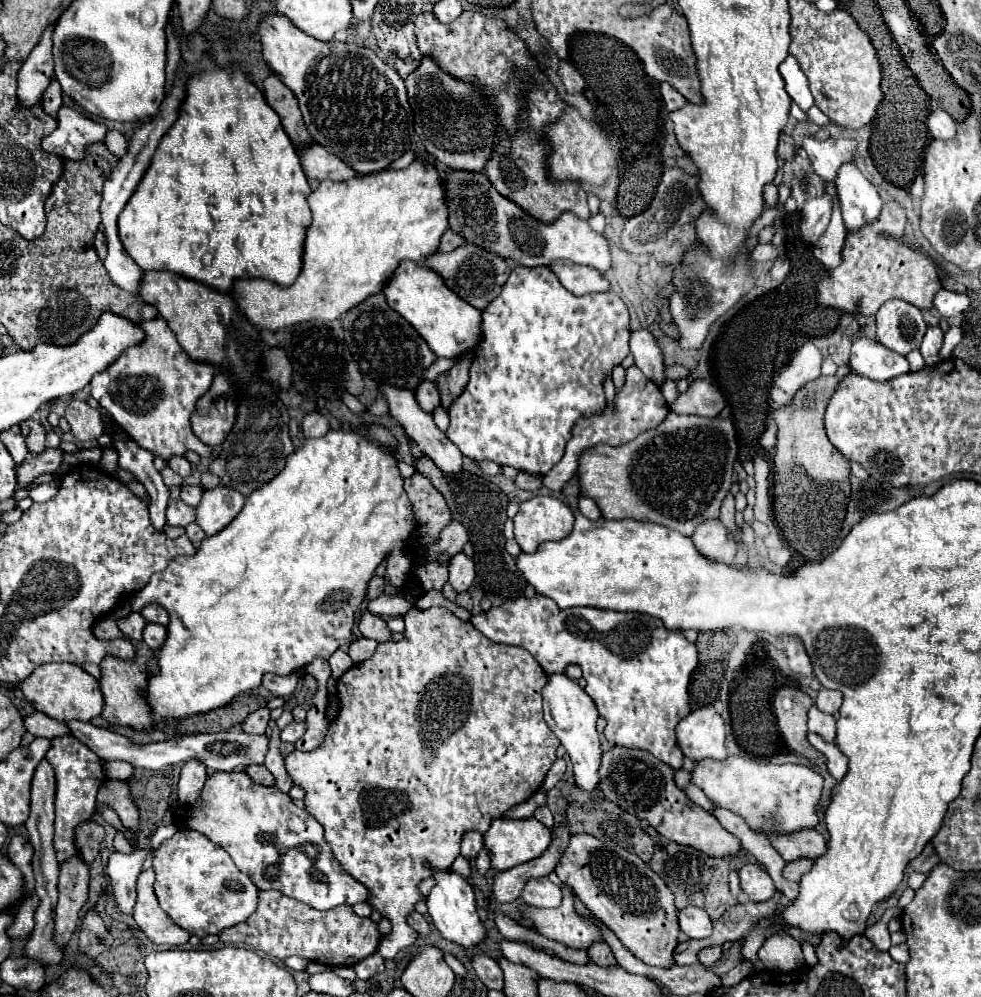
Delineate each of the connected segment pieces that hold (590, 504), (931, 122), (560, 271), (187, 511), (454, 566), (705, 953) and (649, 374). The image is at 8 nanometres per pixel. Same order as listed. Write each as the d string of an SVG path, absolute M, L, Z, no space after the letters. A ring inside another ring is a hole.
M581 497L581 499L579 499L579 511L581 511L583 517L587 517L587 519L591 519L591 521L601 519L601 511L599 511L597 503L595 503L593 499L589 499L589 497Z
M943 109L931 111L927 117L927 127L935 139L953 139L957 133L957 123Z
M557 261L551 265L553 273L559 277L565 289L569 289L573 295L587 295L587 293L601 293L609 291L611 283L605 275L601 275L593 267L573 265L569 261Z
M175 501L169 503L167 507L167 523L169 525L179 525L179 527L187 527L189 523L195 521L195 509L185 505L183 501Z
M457 553L449 561L449 583L455 591L467 591L475 579L475 565L469 555Z
M719 945L705 947L705 949L699 951L699 961L703 965L715 965L715 961L721 957L721 953L723 953L723 947L719 947Z
M637 329L631 333L631 341L629 341L629 349L635 357L635 365L643 371L643 375L647 379L651 379L653 383L661 385L663 383L663 353L657 347L653 335L645 329Z

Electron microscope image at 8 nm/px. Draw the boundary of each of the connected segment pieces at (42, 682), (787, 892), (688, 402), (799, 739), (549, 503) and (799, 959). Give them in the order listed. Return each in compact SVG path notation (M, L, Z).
M43 663L39 665L23 683L21 691L35 705L37 711L43 711L45 715L57 719L57 721L91 721L101 715L103 711L103 693L99 687L99 681L89 675L83 667L75 663Z
M713 805L713 815L715 819L729 831L733 833L741 843L743 843L743 849L747 853L751 853L763 867L765 871L771 875L775 887L789 899L793 901L797 897L797 891L799 891L799 885L793 883L793 881L787 881L783 877L783 867L785 867L785 861L783 857L771 847L769 839L761 833L755 833L747 823L745 819L741 819L739 815L735 813L729 813L729 809L723 809L719 805Z
M695 379L691 381L689 389L685 393L679 393L679 397L669 407L673 413L679 415L717 417L725 407L725 397L711 383L705 383L703 379Z
M783 687L773 699L777 725L789 749L815 763L819 753L807 743L807 711L811 703L811 697L799 687Z
M537 495L537 497L529 499L529 501L523 501L521 507L519 507L519 513L513 517L515 541L519 543L521 551L533 553L537 549L537 545L543 543L543 541L565 539L573 529L573 521L575 521L573 513L563 501L559 501L553 495Z
M787 933L767 937L759 949L759 959L769 971L781 971L781 973L787 973L805 965L799 941L795 941Z

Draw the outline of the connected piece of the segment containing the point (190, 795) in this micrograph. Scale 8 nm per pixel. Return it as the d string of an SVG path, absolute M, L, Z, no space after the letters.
M195 759L185 763L181 767L181 777L179 777L179 785L177 785L179 801L193 805L195 799L201 795L205 779L207 779L207 767L203 763L197 763Z

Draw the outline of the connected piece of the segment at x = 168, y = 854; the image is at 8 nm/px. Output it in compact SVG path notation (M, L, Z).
M189 829L177 831L171 839L163 841L153 857L153 869L157 873L155 879L155 895L159 899L161 909L185 931L197 935L199 939L207 935L219 935L223 929L233 927L245 921L257 909L257 893L259 889L253 887L251 879L237 869L231 857L223 851L223 847L209 841L205 835Z

